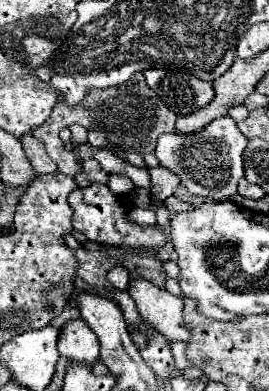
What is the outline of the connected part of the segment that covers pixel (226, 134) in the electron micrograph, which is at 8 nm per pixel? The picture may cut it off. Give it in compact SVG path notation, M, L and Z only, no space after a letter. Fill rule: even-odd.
M225 116L213 120L207 128L197 134L163 134L157 140L155 156L161 166L169 168L177 176L181 176L181 184L195 196L209 200L229 200L237 194L237 184L243 178L243 150L247 146L247 138L237 128L235 120Z

